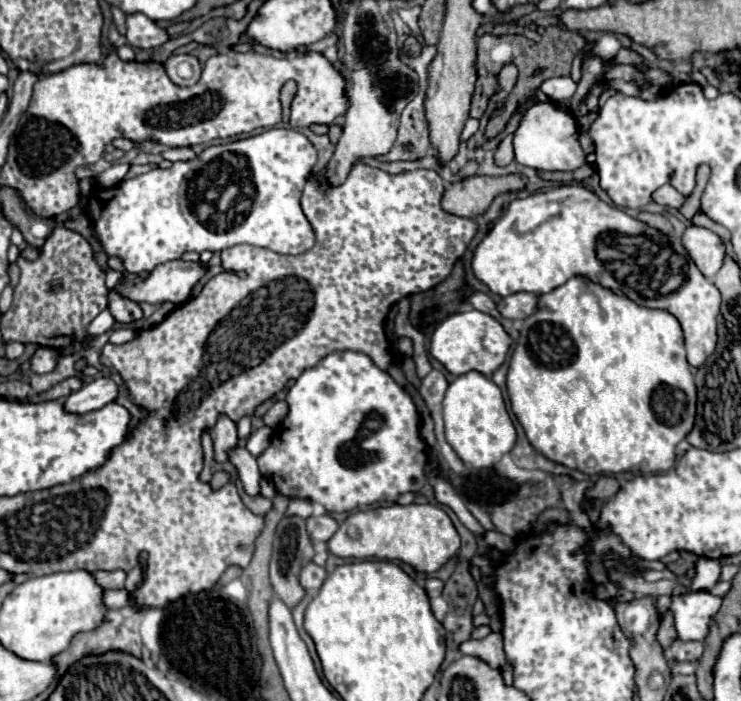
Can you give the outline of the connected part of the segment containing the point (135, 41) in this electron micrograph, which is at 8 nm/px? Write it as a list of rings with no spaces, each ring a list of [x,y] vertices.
[[[142,13],[128,15],[126,27],[128,27],[128,33],[126,33],[128,43],[138,49],[152,49],[152,47],[158,47],[170,39],[164,29],[160,29],[154,21],[150,21]]]

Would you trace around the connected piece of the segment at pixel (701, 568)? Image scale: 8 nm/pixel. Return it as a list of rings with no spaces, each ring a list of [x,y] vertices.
[[[700,557],[696,563],[696,577],[694,577],[690,589],[692,591],[710,591],[718,583],[720,571],[722,571],[720,561]]]

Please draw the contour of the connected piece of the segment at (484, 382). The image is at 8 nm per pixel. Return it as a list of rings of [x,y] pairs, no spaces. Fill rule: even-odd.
[[[468,371],[458,375],[444,395],[444,433],[446,441],[458,453],[458,457],[474,467],[474,469],[488,469],[498,463],[506,453],[512,451],[516,443],[516,431],[512,419],[506,411],[500,387],[486,375],[478,371]]]

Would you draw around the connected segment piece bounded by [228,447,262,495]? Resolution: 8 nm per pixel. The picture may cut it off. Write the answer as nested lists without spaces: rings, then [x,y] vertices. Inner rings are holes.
[[[232,447],[232,451],[228,451],[228,461],[236,465],[238,475],[240,475],[240,481],[242,481],[246,493],[258,495],[258,493],[260,493],[260,491],[258,491],[258,481],[260,481],[262,475],[260,475],[256,457],[252,457],[248,449]]]

